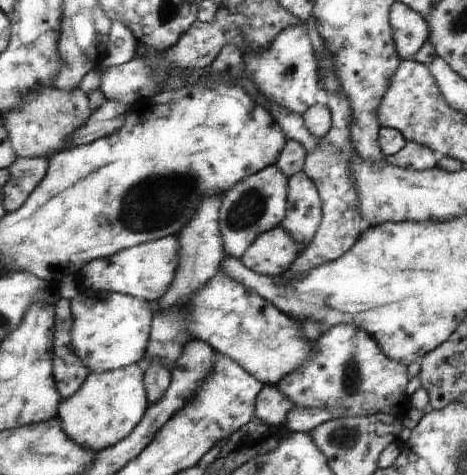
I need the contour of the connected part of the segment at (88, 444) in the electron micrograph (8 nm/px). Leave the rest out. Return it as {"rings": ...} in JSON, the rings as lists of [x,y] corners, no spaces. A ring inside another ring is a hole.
{"rings":[[[137,364],[102,373],[91,371],[78,392],[59,405],[59,418],[67,436],[95,454],[129,437],[148,408],[144,378]]]}

